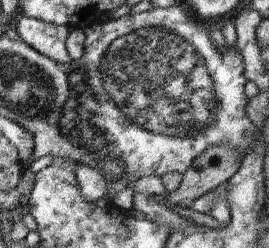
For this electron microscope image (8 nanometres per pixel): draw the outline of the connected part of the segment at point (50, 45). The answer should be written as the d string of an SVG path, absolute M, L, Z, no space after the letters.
M25 16L16 24L16 33L21 41L34 48L37 53L44 54L72 69L76 68L79 60L72 59L66 47L70 31L71 28L68 26Z

